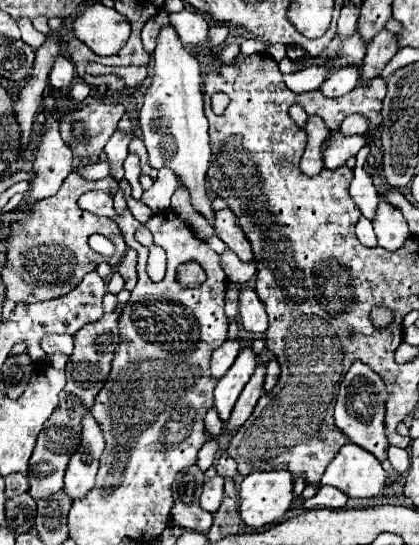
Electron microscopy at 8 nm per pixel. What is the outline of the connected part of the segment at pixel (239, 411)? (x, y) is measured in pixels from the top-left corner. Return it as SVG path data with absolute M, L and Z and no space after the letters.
M257 365L255 373L251 375L249 383L245 385L245 389L239 395L239 399L237 399L233 411L231 411L229 421L225 423L225 431L235 431L249 419L249 415L253 413L253 409L257 405L257 399L261 397L263 379L265 379L265 365Z

